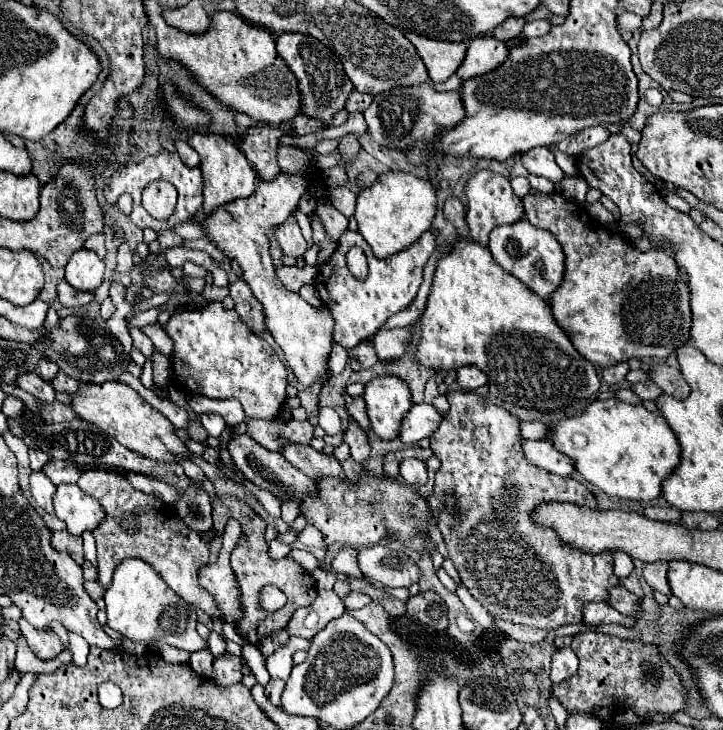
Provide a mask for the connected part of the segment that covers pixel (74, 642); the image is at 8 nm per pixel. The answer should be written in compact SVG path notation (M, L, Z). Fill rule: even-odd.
M69 632L68 645L72 653L73 662L78 666L85 665L87 661L87 653L89 653L90 646L87 642L79 635Z

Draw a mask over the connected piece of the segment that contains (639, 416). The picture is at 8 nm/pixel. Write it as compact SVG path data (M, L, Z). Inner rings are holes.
M617 397L607 401L593 401L583 415L563 419L555 425L551 425L549 441L553 445L569 455L577 467L577 471L595 487L605 491L607 495L621 497L621 499L633 499L633 501L653 501L661 495L663 481L677 469L681 461L681 447L675 437L675 433L667 427L667 421L657 413L649 413L643 405L629 405Z

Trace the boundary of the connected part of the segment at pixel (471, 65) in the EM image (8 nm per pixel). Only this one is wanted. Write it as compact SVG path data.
M481 35L475 37L469 47L465 61L457 69L457 77L461 79L471 79L485 75L499 67L509 55L509 47L503 41L495 41L491 35Z

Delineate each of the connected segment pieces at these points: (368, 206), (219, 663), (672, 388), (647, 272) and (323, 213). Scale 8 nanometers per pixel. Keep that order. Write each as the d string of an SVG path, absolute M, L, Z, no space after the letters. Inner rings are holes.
M387 171L377 181L363 189L357 197L355 217L359 221L359 233L371 245L375 257L385 259L393 253L407 249L415 243L433 223L437 213L437 191L431 181L421 179L405 171Z
M223 655L215 659L213 665L213 679L221 685L233 685L233 683L241 683L243 673L241 673L241 659L235 655Z
M667 363L653 365L649 375L651 375L653 383L657 383L665 395L671 395L675 399L685 399L689 395L689 385L683 379L683 375L677 369L669 367Z
M559 193L551 195L531 195L523 197L525 217L541 229L551 231L561 243L567 255L567 271L561 287L551 295L551 309L561 325L561 329L575 343L575 349L595 363L597 367L609 367L621 361L629 361L631 357L639 359L667 359L681 345L685 345L691 337L691 307L689 307L689 287L687 279L681 275L679 265L675 263L671 253L665 251L647 251L641 253L633 245L629 245L623 237L611 233L605 225L591 219L581 205L565 199Z
M317 205L317 209L313 213L321 219L323 229L326 229L328 236L334 241L338 241L347 229L347 223L349 223L347 217L343 213L339 213L333 205Z

